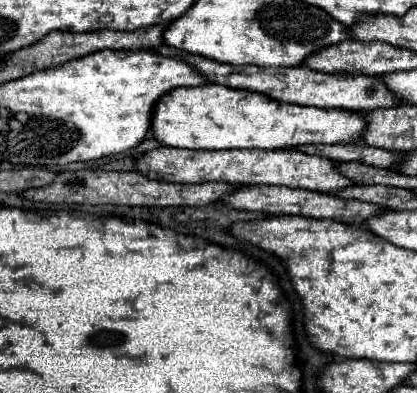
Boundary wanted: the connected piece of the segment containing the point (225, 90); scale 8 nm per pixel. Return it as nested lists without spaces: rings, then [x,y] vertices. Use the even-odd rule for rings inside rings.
[[[206,85],[206,87],[176,87],[168,91],[154,103],[154,123],[150,131],[154,137],[168,147],[184,147],[184,149],[288,149],[294,145],[306,143],[356,143],[366,129],[366,121],[358,113],[350,113],[344,109],[318,109],[318,107],[302,107],[278,103],[266,95],[238,91],[222,85]]]

